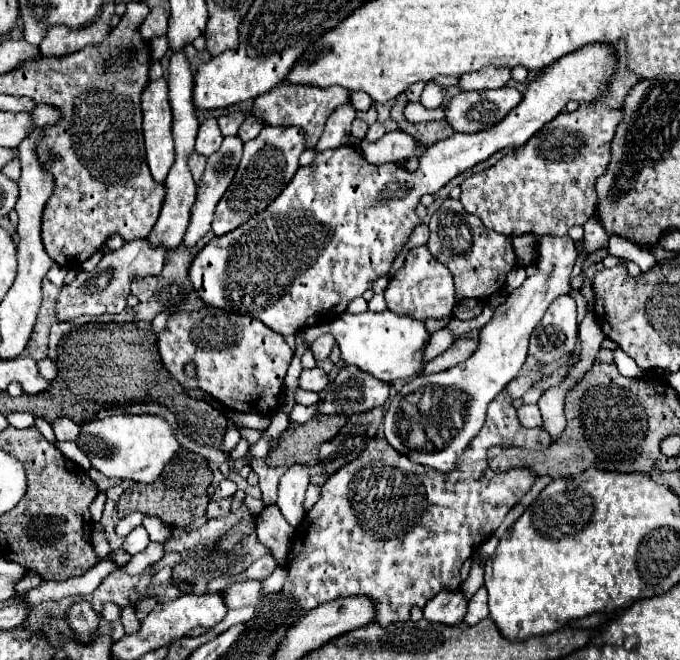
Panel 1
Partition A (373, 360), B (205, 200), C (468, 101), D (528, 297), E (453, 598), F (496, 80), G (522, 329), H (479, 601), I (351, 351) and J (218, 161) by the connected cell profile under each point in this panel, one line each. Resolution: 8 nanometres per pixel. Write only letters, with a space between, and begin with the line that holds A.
A I
B J
C
D G
E
F
H

